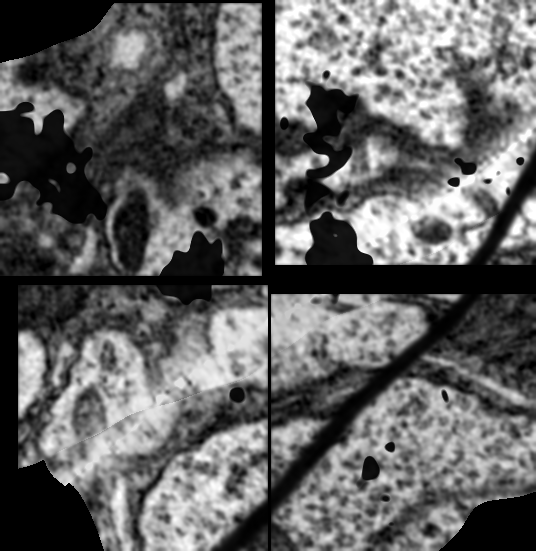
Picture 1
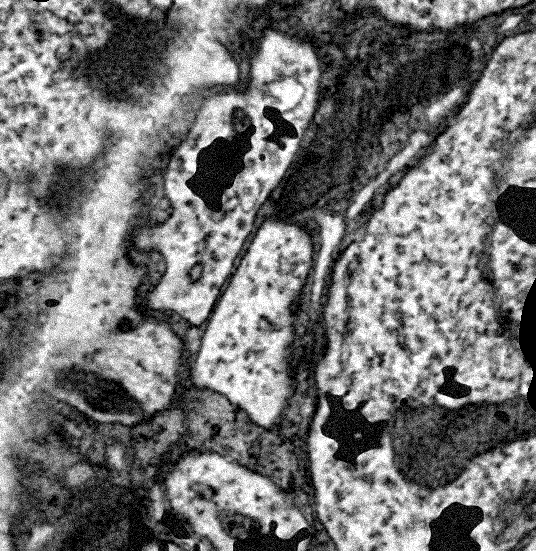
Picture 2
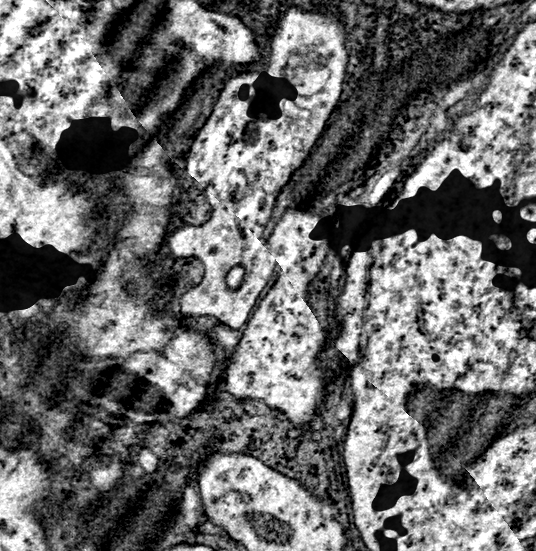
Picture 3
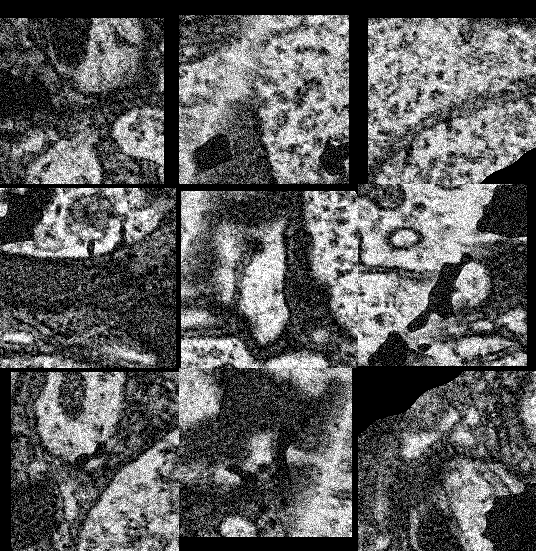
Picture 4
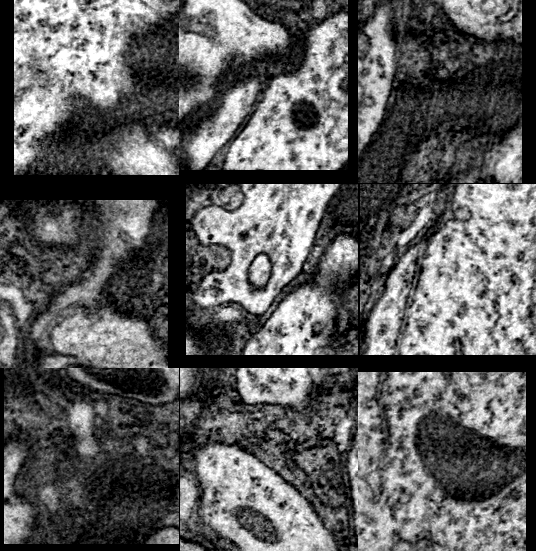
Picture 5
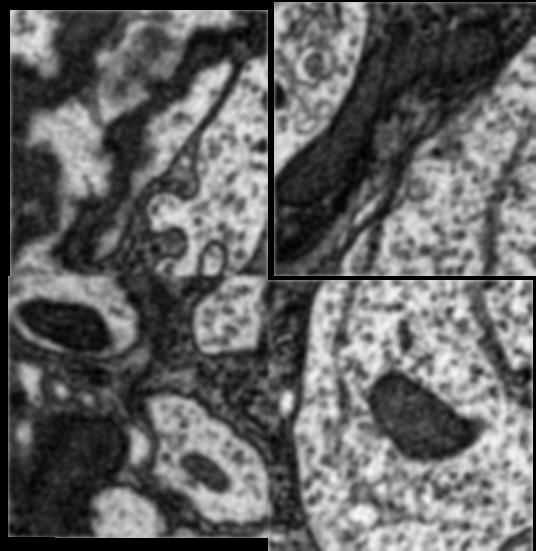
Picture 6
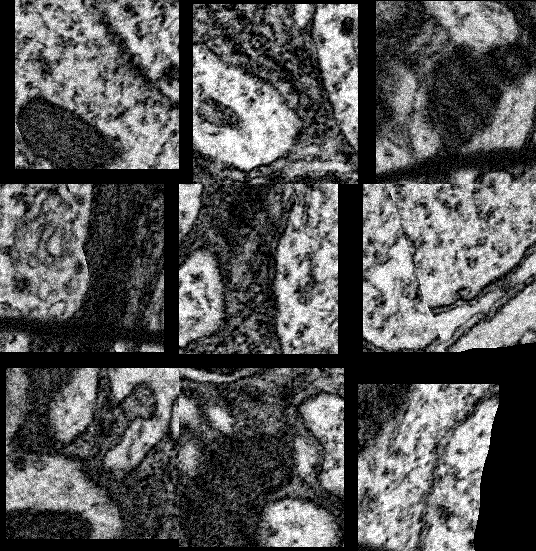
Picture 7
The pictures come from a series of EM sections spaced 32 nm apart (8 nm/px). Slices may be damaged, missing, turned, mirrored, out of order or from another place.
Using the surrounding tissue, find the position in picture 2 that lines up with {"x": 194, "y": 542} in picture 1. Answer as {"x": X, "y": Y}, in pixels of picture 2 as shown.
{"x": 400, "y": 535}

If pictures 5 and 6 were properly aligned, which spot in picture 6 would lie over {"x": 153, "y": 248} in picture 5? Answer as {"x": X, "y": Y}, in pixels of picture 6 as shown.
{"x": 124, "y": 207}

